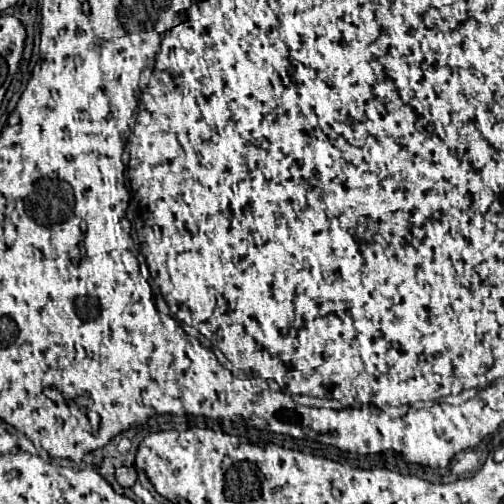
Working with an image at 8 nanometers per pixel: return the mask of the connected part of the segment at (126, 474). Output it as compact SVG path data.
M121 467L117 469L115 479L121 487L133 487L137 483L137 471L133 467Z

